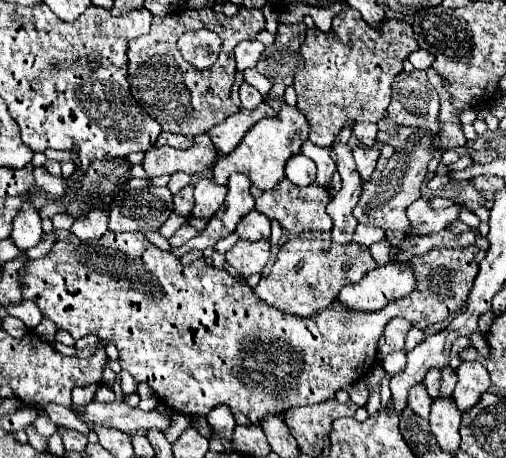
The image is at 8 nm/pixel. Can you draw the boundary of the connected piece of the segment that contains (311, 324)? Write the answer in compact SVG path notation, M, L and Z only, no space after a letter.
M108 230L100 240L94 240L94 242L80 242L74 234L70 234L66 240L58 240L44 258L28 260L24 264L24 268L18 270L18 276L20 276L22 296L32 300L32 302L36 302L40 312L44 314L44 318L54 320L60 330L70 332L76 340L86 336L86 334L96 334L104 342L106 340L114 342L118 346L118 350L120 350L120 364L122 364L122 368L126 368L134 376L136 382L146 382L156 392L156 396L162 400L162 404L168 406L170 410L176 410L176 412L180 412L184 416L190 416L190 418L198 418L198 416L206 416L206 412L210 412L210 408L214 408L216 404L228 404L232 412L242 412L254 424L258 424L262 420L262 416L266 416L266 414L276 414L276 412L290 410L292 406L308 406L308 404L318 404L322 400L334 398L336 390L346 388L346 386L354 384L356 380L360 380L362 376L366 376L372 370L374 362L376 362L378 338L382 336L384 326L386 326L386 322L390 318L400 316L400 318L410 320L412 324L420 322L420 320L424 320L426 324L434 324L434 322L444 322L450 314L454 314L458 308L462 308L466 304L466 298L468 298L470 288L472 288L474 276L478 274L478 264L474 262L474 256L478 254L478 250L480 250L478 246L434 248L428 254L410 258L404 264L408 264L412 268L412 272L420 272L420 276L416 278L414 292L410 292L410 296L404 296L404 298L398 298L398 300L390 302L386 308L382 308L382 312L372 312L372 314L346 312L346 308L342 308L342 304L334 302L326 312L314 314L312 318L298 318L298 316L292 316L292 314L284 314L284 312L278 312L276 308L270 308L268 304L262 304L260 300L254 300L252 288L248 284L236 280L226 270L218 270L214 266L208 266L204 262L204 258L198 258L192 264L184 266L172 252L166 252L166 250L160 250L158 246L154 246L142 232L110 232Z

